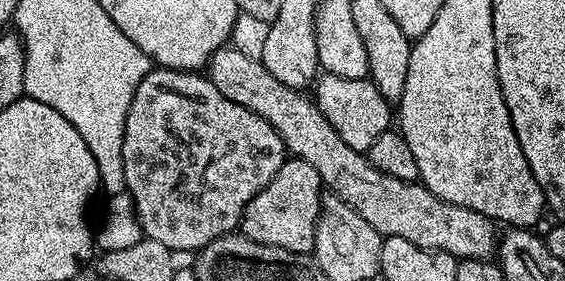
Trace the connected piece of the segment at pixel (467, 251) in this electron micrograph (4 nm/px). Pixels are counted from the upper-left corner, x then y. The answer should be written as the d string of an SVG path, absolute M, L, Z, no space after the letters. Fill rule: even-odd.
M225 44L212 53L206 67L206 77L214 84L214 88L218 88L218 92L222 92L222 96L226 96L226 100L234 100L234 104L242 104L242 108L250 108L250 112L262 116L262 120L271 124L283 140L285 151L291 157L306 160L306 164L310 164L310 168L318 172L321 183L346 204L350 204L350 208L354 208L354 212L358 212L358 216L362 216L362 220L366 220L366 224L370 224L370 228L374 228L384 238L402 236L402 240L410 240L410 244L418 244L418 248L450 252L450 256L458 260L493 257L498 246L498 230L492 219L434 196L419 181L394 180L394 176L378 172L378 168L370 164L367 153L350 148L350 144L346 144L346 140L342 140L342 136L334 132L330 120L322 116L315 101L309 95L307 98L307 93L282 84L282 80L278 80L264 67L259 57L242 52L231 44Z

